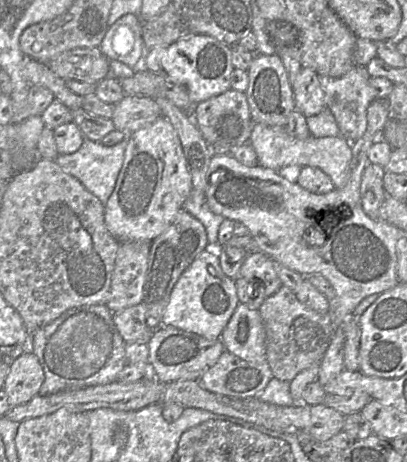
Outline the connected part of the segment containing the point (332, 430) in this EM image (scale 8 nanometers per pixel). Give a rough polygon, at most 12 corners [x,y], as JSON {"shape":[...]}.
{"shape":[[324,404],[310,407],[302,430],[326,443],[343,430],[345,416]]}

